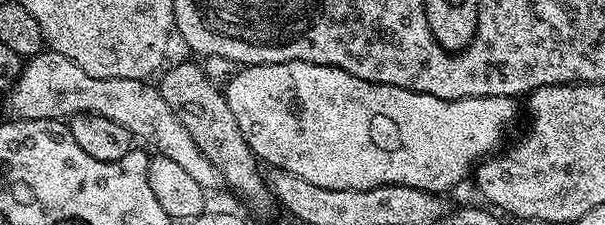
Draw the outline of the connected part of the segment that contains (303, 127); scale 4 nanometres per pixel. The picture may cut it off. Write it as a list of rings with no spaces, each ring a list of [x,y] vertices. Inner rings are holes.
[[[295,60],[285,64],[253,64],[243,67],[227,81],[226,95],[230,111],[238,121],[242,130],[242,138],[251,146],[257,161],[264,160],[273,169],[281,172],[289,172],[306,182],[314,182],[314,186],[326,186],[326,190],[370,190],[381,188],[383,184],[405,184],[411,188],[417,188],[423,192],[434,192],[437,194],[448,194],[455,184],[460,184],[464,179],[469,179],[470,166],[493,155],[501,147],[504,135],[508,127],[516,120],[517,101],[511,96],[487,96],[486,98],[462,98],[461,100],[443,100],[431,97],[425,92],[406,90],[389,84],[372,84],[369,80],[354,78],[346,74],[346,70],[338,70],[321,64],[311,64]]]

